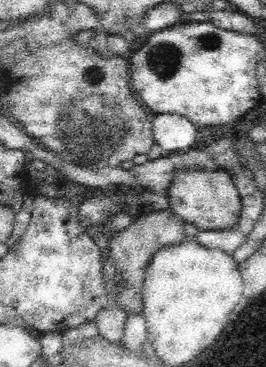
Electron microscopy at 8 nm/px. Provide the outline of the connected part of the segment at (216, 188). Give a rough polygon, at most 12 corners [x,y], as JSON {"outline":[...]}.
{"outline":[[179,168],[169,208],[199,230],[231,229],[242,203],[228,168]]}

